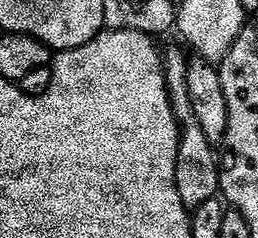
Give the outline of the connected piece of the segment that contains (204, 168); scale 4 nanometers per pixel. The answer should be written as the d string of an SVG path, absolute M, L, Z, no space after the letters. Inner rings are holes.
M178 48L165 49L166 85L170 91L170 101L174 107L174 117L178 119L180 139L178 141L178 157L176 158L176 190L180 194L180 202L188 210L204 206L204 202L215 199L219 195L218 169L219 157L215 145L208 142L208 137L200 128L193 113L192 101L188 92L188 56Z

